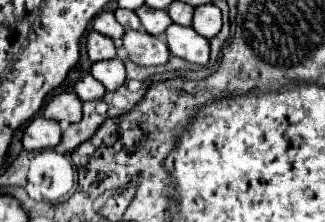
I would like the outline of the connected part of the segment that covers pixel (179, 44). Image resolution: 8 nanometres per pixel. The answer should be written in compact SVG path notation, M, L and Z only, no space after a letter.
M171 24L165 30L165 40L173 56L183 58L193 64L209 62L209 40L199 36L193 28Z

